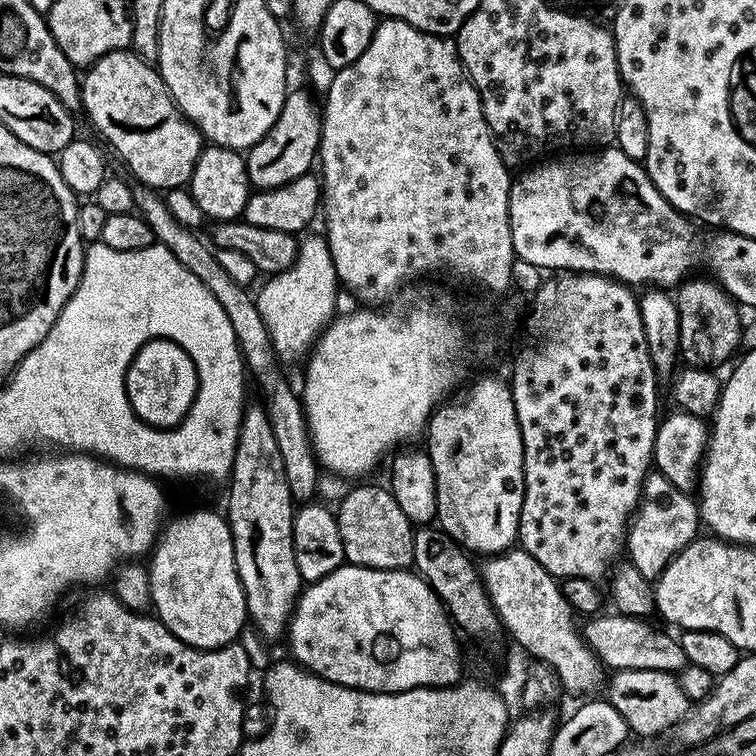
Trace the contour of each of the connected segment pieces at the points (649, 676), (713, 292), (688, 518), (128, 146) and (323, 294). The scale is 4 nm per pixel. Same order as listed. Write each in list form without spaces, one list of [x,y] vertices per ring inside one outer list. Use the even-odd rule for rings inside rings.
[[[626,669],[617,671],[612,677],[612,685],[606,692],[607,699],[622,714],[622,718],[628,724],[637,737],[656,736],[659,732],[671,733],[672,729],[684,719],[690,707],[690,701],[682,690],[679,679],[671,672],[662,670],[638,670]]]
[[[690,278],[679,285],[674,299],[679,312],[679,346],[681,361],[691,368],[713,369],[726,361],[736,350],[739,351],[744,320],[741,320],[739,307],[731,296],[715,281],[708,278]]]
[[[655,470],[649,471],[644,484],[644,495],[628,529],[626,556],[630,563],[650,582],[654,582],[666,570],[666,566],[688,544],[697,539],[702,521],[697,501],[689,493],[670,483]]]
[[[121,50],[99,56],[85,72],[80,82],[82,112],[132,171],[131,179],[153,190],[185,187],[206,141],[172,101],[159,71],[135,52]]]
[[[323,235],[307,236],[299,241],[292,265],[277,276],[268,276],[260,292],[255,293],[258,314],[266,322],[277,357],[284,362],[303,361],[336,312],[338,281],[330,246]]]

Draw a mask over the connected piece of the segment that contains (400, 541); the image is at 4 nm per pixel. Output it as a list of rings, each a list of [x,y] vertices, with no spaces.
[[[360,482],[357,486],[349,487],[348,492],[344,497],[338,501],[338,507],[335,509],[336,521],[338,522],[338,534],[342,534],[342,550],[344,551],[344,559],[347,563],[357,564],[363,568],[373,568],[374,570],[398,570],[403,568],[405,570],[413,567],[412,559],[414,558],[414,526],[406,518],[406,514],[402,514],[398,502],[394,502],[394,494],[387,487],[379,488],[376,484],[364,484],[368,482]]]

